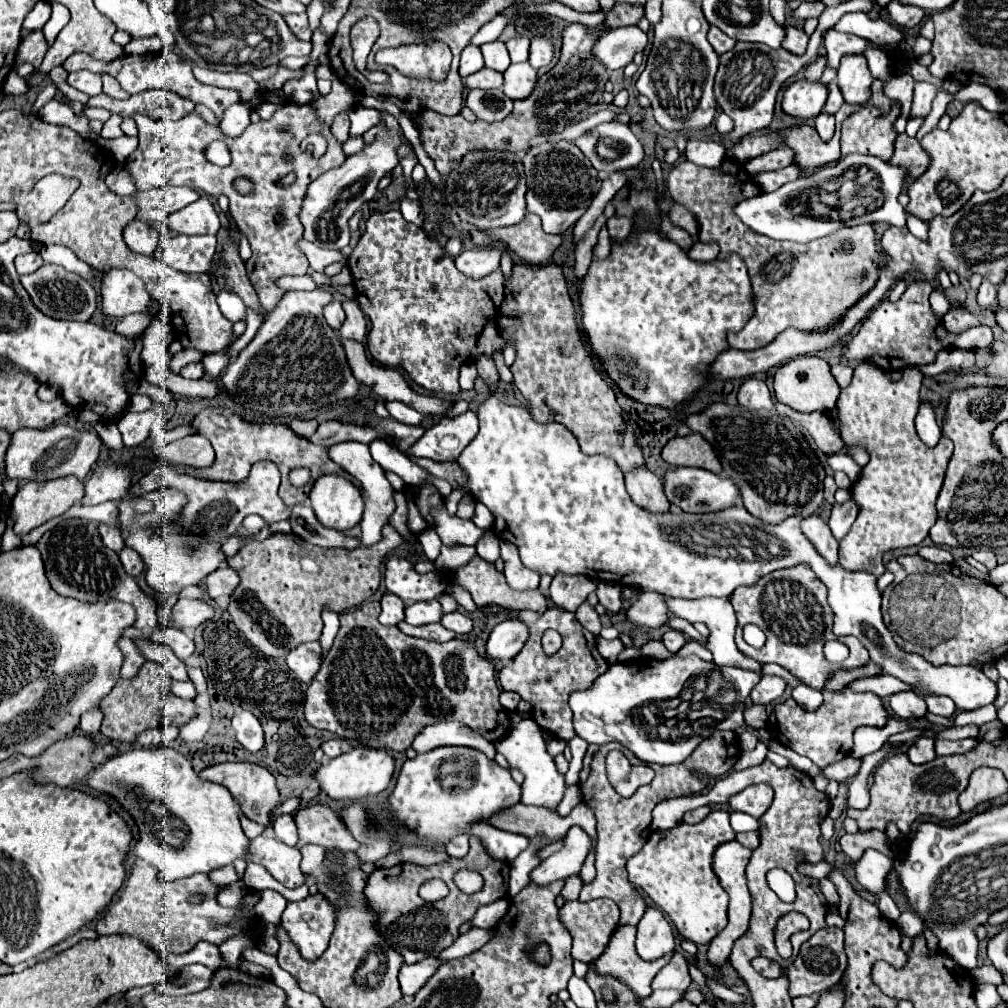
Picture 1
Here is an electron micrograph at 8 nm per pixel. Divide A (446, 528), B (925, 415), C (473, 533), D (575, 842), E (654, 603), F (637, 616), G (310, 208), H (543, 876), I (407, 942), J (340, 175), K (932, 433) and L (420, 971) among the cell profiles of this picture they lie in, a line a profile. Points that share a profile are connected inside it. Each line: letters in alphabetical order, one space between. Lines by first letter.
A C
B K
D H
E F
G J
I
L

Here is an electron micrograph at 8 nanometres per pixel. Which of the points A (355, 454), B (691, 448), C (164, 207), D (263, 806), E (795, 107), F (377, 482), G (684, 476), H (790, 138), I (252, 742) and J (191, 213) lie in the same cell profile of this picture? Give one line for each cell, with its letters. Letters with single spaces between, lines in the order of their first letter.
A F
B
C
D
E
G
H
I
J

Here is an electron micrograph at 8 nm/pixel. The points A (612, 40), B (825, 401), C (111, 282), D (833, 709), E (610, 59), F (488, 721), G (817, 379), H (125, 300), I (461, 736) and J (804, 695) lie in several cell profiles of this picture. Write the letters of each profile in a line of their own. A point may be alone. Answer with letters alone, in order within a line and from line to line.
A E
B G
C H
D
F
I
J

